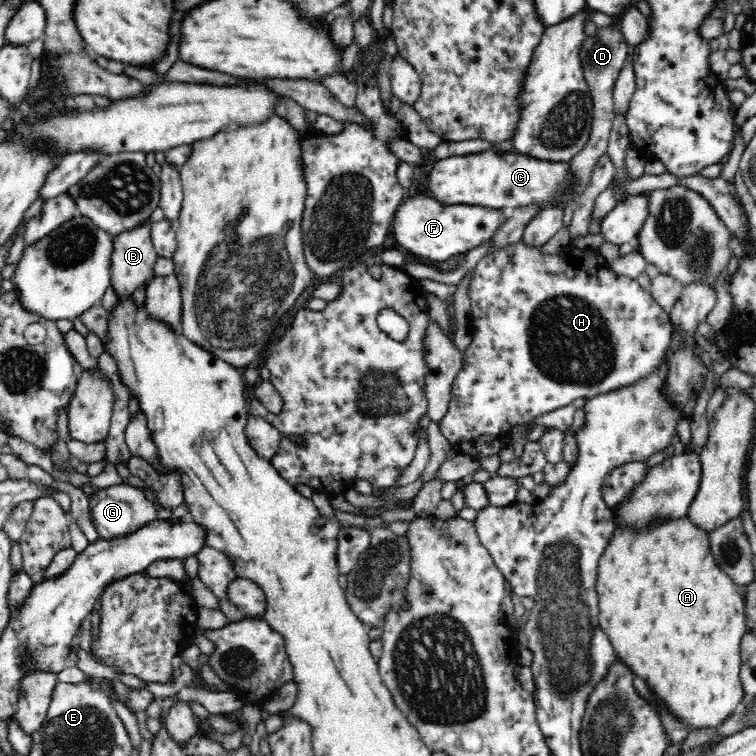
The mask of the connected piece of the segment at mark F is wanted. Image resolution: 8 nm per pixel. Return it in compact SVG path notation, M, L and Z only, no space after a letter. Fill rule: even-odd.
M416 192L398 207L392 230L397 243L428 260L444 262L454 255L467 254L485 242L490 242L498 227L506 222L509 211L470 204L442 204L428 195Z

